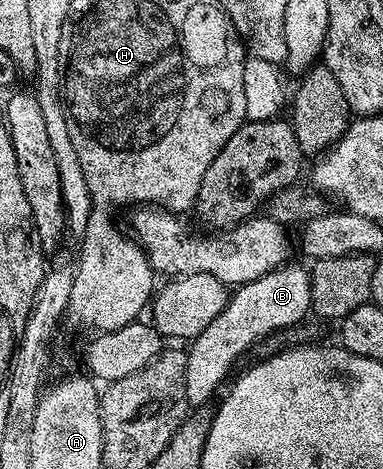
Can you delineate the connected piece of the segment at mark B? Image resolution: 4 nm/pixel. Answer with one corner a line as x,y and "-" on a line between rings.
284,264
270,270
265,276
238,287
228,297
221,316
205,328
196,338
190,339
185,364
185,396
188,407
203,408
207,401
220,393
219,385
232,377
231,369
247,349
258,347
269,334
276,334
304,321
311,308
311,276
306,269

